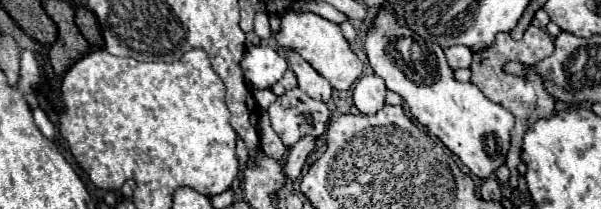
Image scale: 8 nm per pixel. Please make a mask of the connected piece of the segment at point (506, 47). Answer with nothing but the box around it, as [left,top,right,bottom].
[470,25,556,189]

